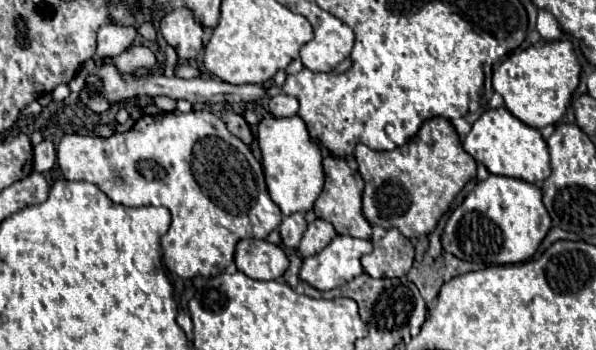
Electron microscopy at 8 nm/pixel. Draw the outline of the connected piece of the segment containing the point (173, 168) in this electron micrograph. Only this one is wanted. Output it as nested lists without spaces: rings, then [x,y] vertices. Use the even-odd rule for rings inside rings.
[[[206,109],[188,113],[170,111],[160,115],[142,115],[130,131],[110,139],[96,135],[64,135],[58,145],[58,163],[68,181],[90,181],[98,185],[114,203],[128,207],[168,207],[172,220],[167,233],[161,238],[161,249],[168,271],[182,279],[196,275],[218,275],[232,263],[234,247],[240,239],[266,239],[268,233],[274,231],[282,221],[278,205],[266,193],[262,167],[252,155],[250,147],[234,137],[218,115]]]

